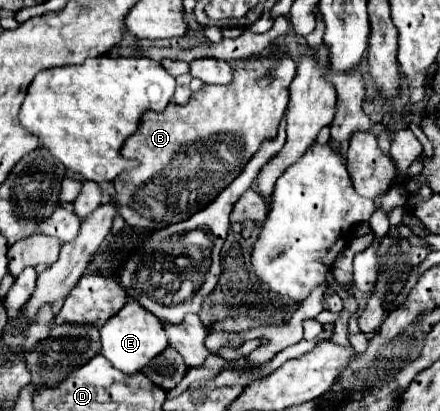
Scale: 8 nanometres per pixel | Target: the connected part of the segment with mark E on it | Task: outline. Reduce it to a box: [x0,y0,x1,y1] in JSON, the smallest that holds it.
[100,301,168,373]

